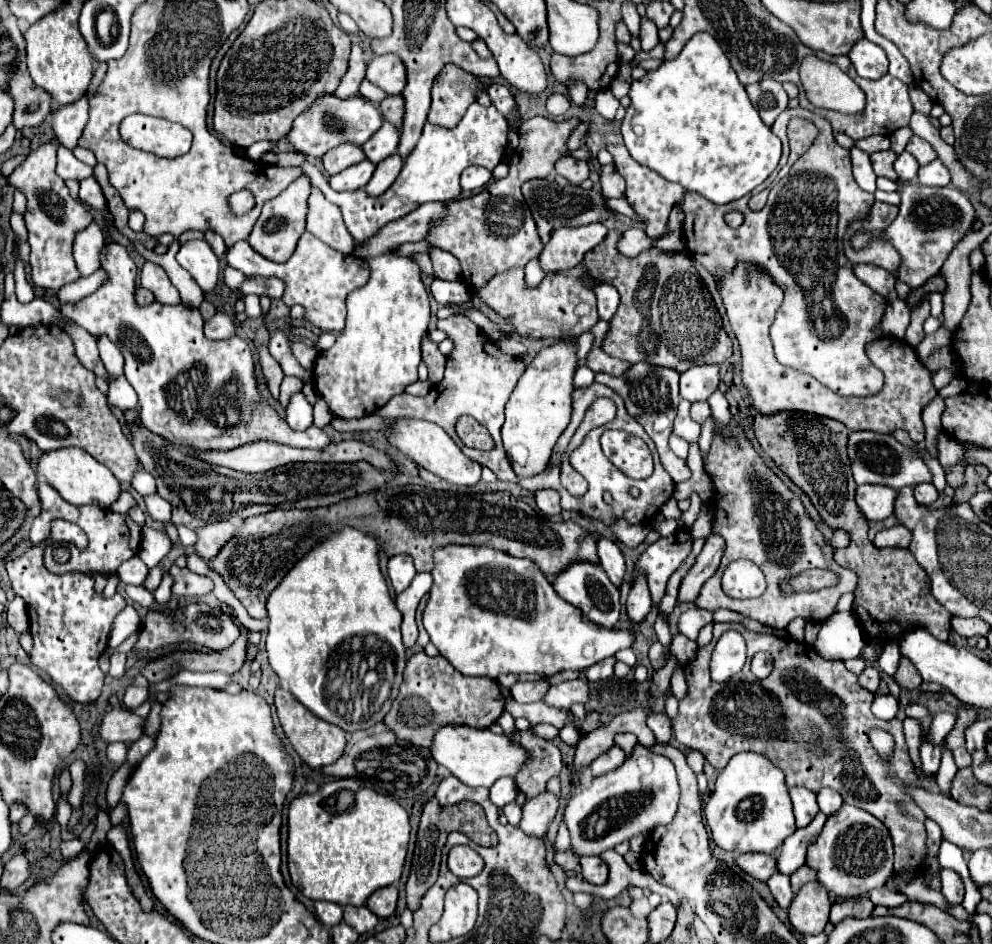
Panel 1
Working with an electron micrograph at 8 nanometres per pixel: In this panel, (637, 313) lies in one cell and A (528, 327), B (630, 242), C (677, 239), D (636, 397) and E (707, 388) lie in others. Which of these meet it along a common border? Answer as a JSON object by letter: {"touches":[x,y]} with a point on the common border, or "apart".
{"A":{"touches":[590,273]},"B":{"touches":[628,255]},"C":{"touches":[666,250]},"D":{"touches":[657,365]},"E":{"touches":[699,365]}}

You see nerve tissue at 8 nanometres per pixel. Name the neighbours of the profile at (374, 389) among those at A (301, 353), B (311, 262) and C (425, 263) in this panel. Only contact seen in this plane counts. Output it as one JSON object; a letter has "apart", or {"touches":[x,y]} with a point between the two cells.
{"A":{"touches":[315,361]},"B":{"touches":[351,292]},"C":{"touches":[416,264]}}

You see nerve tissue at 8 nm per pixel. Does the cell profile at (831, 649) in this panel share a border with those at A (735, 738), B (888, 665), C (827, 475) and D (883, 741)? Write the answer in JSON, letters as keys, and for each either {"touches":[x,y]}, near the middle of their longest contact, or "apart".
{"A":{"touches":[824,657]},"B":"apart","C":{"touches":[862,630]},"D":"apart"}

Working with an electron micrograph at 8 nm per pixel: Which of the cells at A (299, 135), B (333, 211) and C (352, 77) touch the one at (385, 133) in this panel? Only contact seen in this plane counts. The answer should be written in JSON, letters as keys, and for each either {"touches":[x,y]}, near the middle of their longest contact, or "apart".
{"A":{"touches":[373,134]},"B":"apart","C":"apart"}

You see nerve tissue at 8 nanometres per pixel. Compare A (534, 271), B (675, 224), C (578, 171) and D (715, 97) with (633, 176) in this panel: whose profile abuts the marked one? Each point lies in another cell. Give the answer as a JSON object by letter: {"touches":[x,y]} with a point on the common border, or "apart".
{"A":"apart","B":{"touches":[668,216]},"C":"apart","D":{"touches":[653,169]}}

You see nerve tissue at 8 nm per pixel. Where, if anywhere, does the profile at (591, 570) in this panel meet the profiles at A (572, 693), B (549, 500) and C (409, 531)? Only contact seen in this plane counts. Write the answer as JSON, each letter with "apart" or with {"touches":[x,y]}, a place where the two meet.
{"A":"apart","B":"apart","C":{"touches":[572,563]}}

